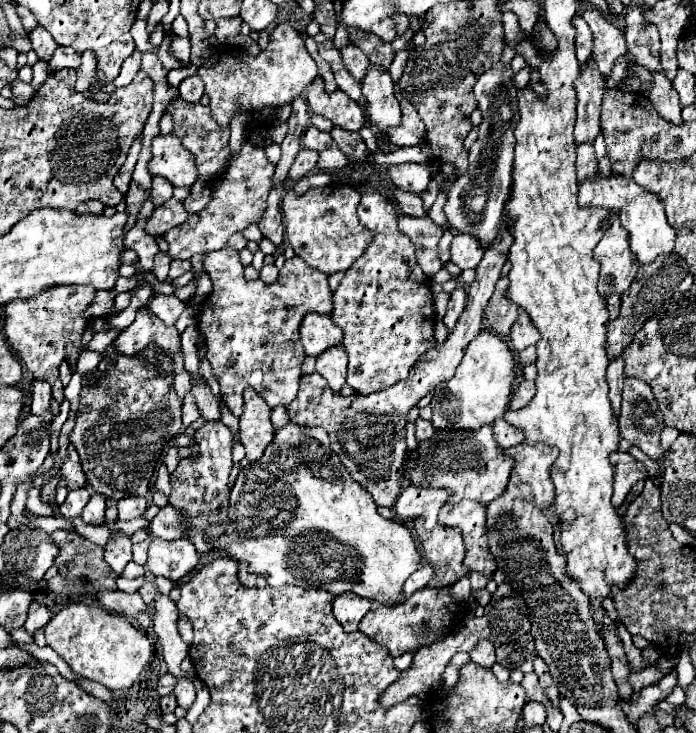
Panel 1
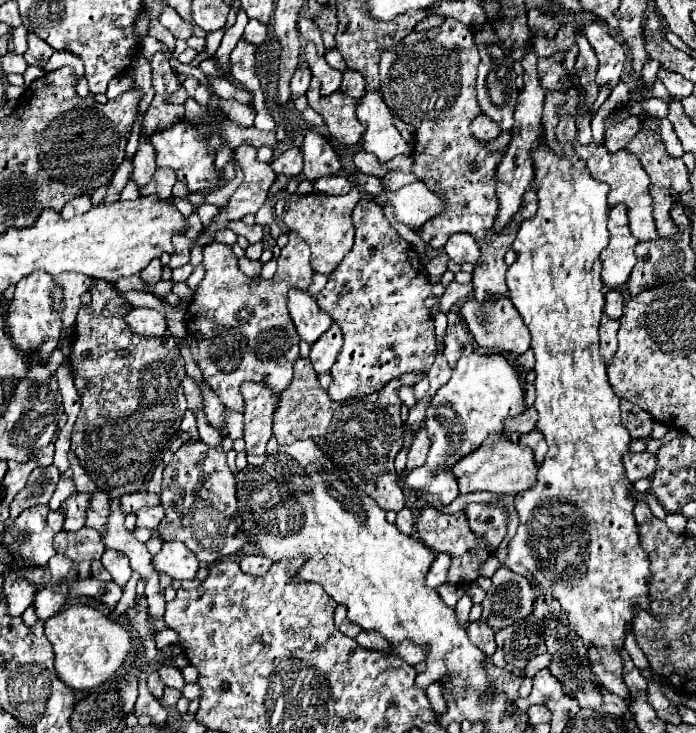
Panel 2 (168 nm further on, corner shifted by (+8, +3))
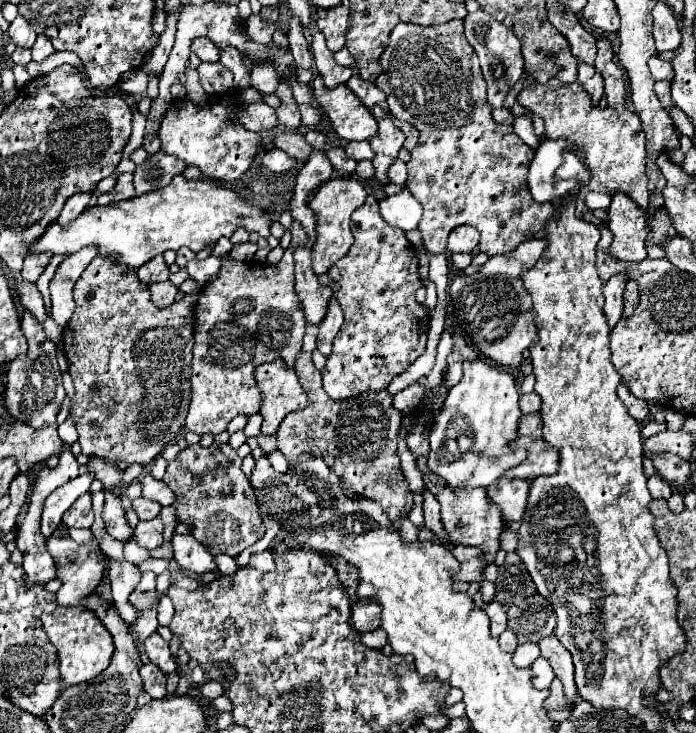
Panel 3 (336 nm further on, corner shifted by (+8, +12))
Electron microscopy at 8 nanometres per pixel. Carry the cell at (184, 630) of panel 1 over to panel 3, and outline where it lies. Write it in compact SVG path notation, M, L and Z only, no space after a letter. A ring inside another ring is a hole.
M154 632L154 634L150 634L150 636L146 638L146 642L144 642L144 652L146 652L146 656L148 656L148 660L150 660L152 664L156 664L158 668L162 668L164 674L178 672L178 666L176 666L176 662L172 660L172 654L170 654L170 650L168 650L168 642L166 642L158 632Z

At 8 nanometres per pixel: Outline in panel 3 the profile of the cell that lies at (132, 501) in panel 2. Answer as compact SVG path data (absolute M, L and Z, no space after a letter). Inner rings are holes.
M150 474L142 476L140 480L142 480L142 484L144 484L144 490L142 490L142 496L144 496L144 498L154 500L154 502L158 502L160 506L170 506L170 504L174 504L176 496L174 496L174 492L172 492L162 480L152 478Z

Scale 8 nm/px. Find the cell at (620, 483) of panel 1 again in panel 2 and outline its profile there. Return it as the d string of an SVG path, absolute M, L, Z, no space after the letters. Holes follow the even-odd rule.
M628 451L624 455L622 463L624 463L624 471L626 471L626 477L630 483L636 483L638 479L650 477L656 469L656 457L650 455L648 451L644 451L644 453Z

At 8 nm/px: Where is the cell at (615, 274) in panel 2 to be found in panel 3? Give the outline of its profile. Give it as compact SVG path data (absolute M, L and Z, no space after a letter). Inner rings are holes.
M616 192L608 208L610 222L608 228L614 234L610 254L624 262L642 262L646 258L644 240L646 232L646 212L634 204L634 200L622 192Z

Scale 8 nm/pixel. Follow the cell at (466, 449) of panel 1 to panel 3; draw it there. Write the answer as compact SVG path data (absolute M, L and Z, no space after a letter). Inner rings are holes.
M519 436L514 442L518 447L527 451L526 462L522 462L516 468L510 468L506 472L506 478L536 478L536 476L548 476L558 472L558 452L548 446L542 440L534 440L525 446L526 436ZM544 446L544 448L542 448Z

